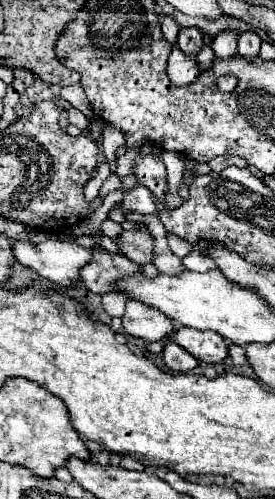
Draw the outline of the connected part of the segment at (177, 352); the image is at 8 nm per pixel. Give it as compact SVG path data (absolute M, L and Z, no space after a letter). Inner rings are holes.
M169 342L163 350L163 362L173 370L173 372L189 372L197 368L199 360L193 358L185 348L177 346L175 342Z

